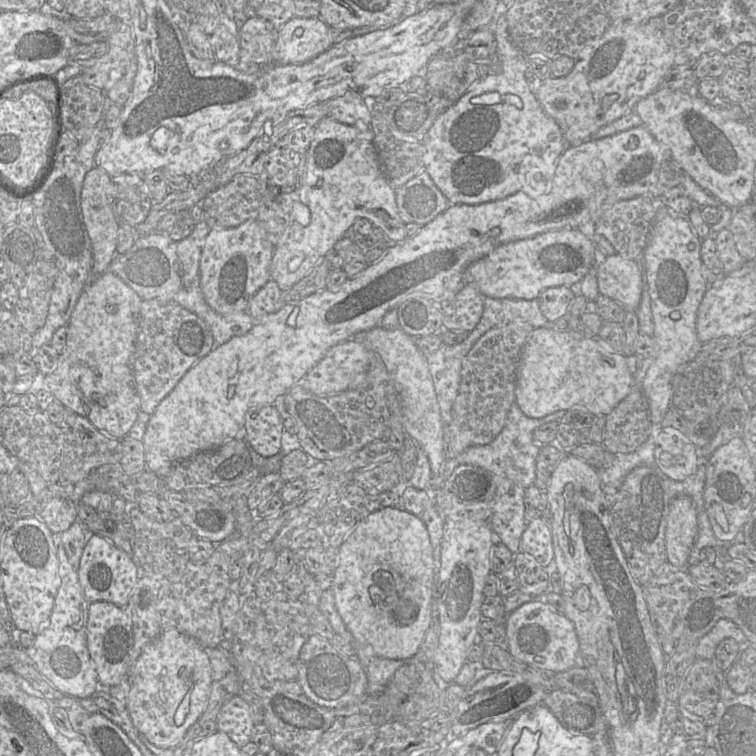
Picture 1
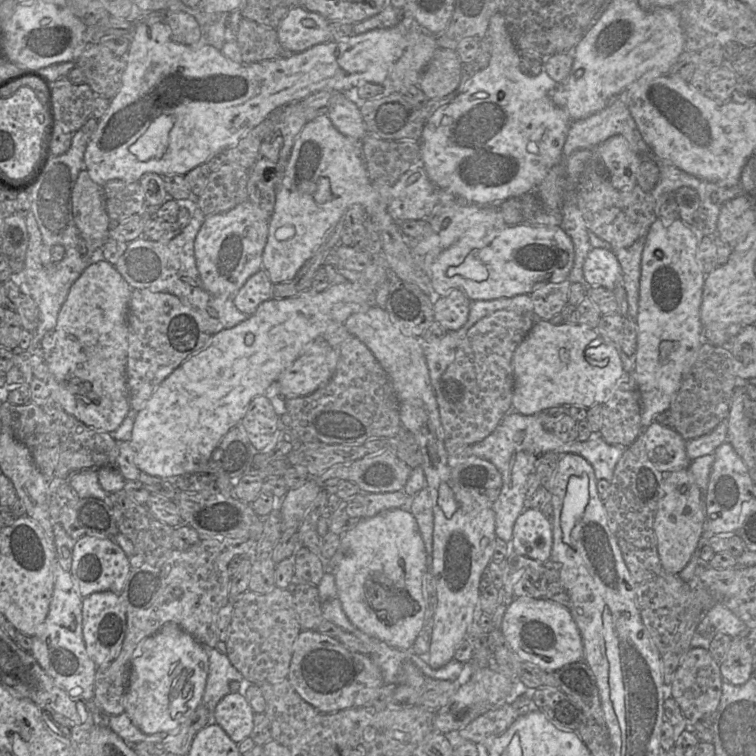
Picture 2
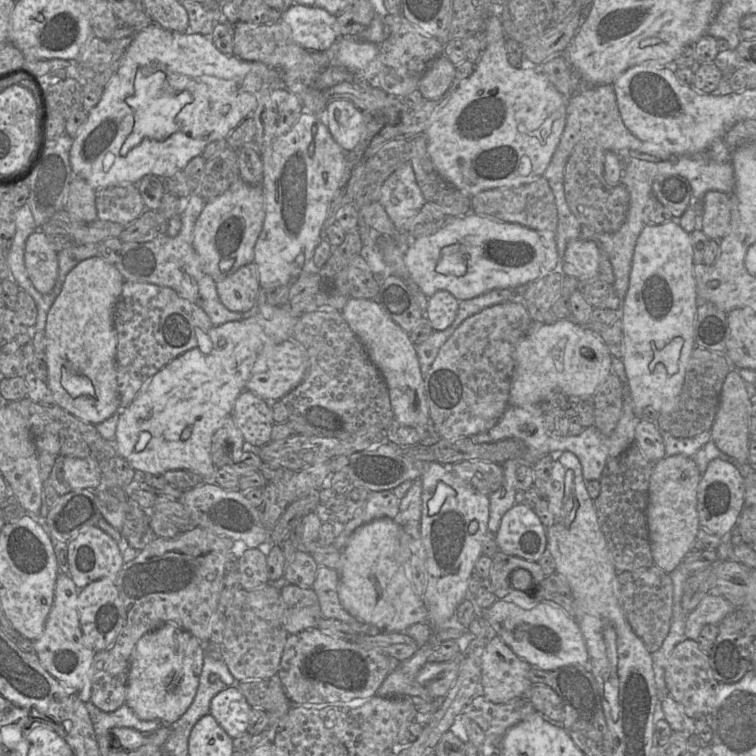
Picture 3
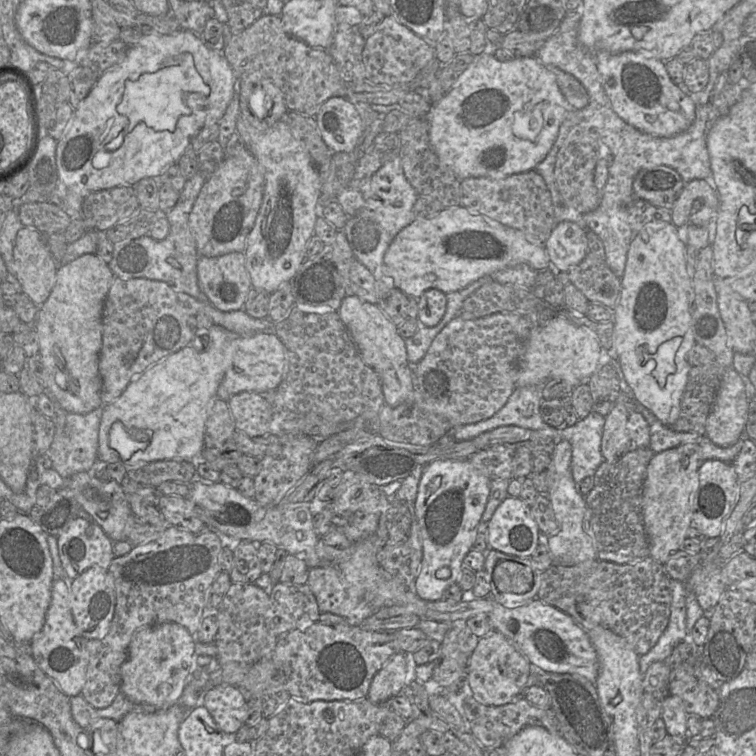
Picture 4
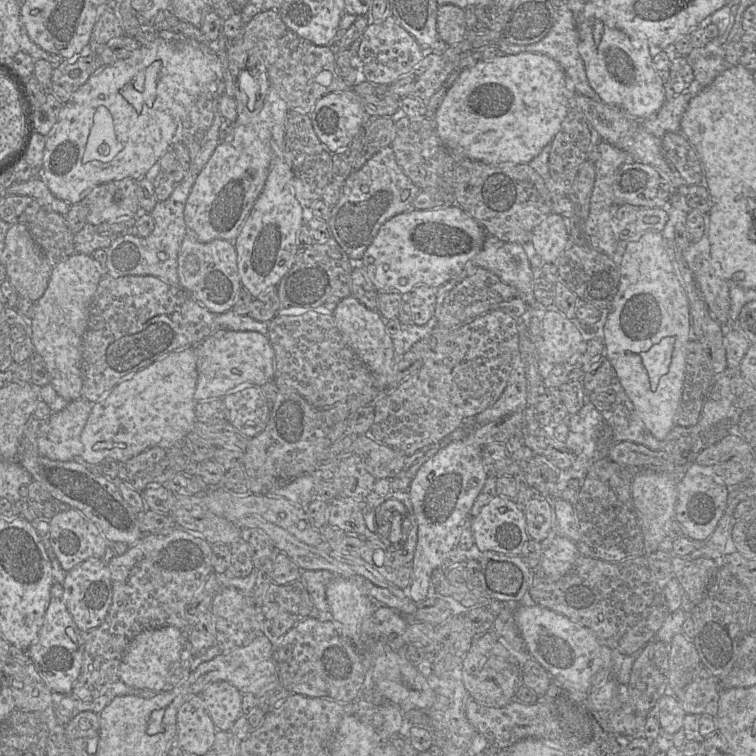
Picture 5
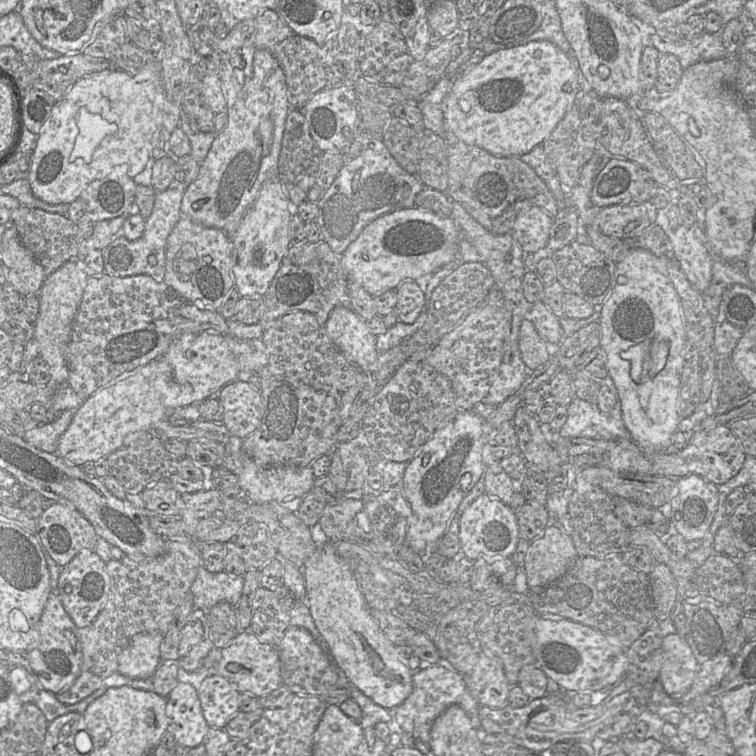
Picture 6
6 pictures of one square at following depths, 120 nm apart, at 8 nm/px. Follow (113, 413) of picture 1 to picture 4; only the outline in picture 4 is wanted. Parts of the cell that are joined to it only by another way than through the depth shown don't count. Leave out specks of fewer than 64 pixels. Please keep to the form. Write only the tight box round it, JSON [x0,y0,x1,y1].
[33,254,115,414]

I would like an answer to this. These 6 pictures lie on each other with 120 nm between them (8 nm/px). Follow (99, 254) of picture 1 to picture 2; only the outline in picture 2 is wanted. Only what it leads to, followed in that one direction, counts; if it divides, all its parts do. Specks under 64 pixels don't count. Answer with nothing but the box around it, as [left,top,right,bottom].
[71,170,110,251]

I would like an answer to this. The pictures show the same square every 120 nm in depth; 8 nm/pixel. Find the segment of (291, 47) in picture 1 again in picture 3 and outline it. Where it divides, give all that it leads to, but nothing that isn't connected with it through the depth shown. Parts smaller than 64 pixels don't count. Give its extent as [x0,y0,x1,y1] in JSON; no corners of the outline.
[281,3,342,51]

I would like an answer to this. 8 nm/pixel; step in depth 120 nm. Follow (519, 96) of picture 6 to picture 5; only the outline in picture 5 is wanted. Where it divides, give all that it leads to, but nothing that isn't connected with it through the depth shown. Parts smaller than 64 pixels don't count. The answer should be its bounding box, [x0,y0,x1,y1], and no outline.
[433,52,574,164]

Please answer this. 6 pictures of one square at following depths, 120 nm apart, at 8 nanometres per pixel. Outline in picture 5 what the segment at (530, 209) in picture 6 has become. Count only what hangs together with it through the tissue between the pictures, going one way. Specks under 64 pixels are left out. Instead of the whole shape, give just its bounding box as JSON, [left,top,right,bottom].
[530,212,571,263]

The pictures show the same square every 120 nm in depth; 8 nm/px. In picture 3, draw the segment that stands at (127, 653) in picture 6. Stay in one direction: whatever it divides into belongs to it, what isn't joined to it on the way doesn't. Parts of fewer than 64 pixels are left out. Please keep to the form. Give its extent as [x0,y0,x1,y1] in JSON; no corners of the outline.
[126,623,204,725]

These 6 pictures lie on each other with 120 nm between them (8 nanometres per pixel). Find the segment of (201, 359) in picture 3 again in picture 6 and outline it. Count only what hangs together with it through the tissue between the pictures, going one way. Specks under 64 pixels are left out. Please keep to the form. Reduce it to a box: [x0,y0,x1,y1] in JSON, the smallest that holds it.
[54,356,180,467]

